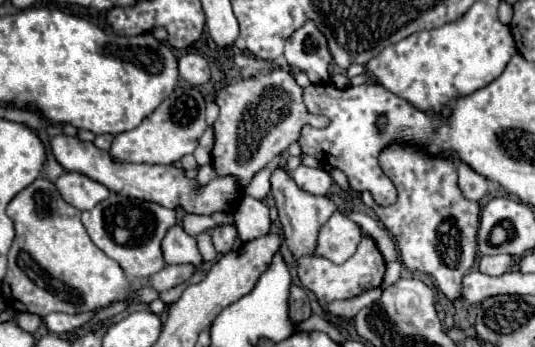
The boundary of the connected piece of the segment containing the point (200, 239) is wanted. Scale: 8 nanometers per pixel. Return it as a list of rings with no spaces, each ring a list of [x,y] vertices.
[[[201,232],[195,240],[197,240],[197,248],[199,248],[203,260],[205,260],[207,264],[213,264],[213,262],[217,260],[217,252],[215,252],[215,248],[213,248],[213,244],[211,244],[211,236],[209,236],[207,232]]]

